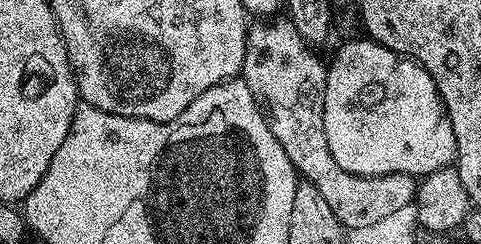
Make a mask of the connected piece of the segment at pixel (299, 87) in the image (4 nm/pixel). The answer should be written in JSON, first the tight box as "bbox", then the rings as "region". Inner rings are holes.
{"bbox":[241,21,417,228],"region":[[[255,21],[248,26],[247,29],[247,52],[245,53],[245,61],[243,62],[243,69],[241,77],[249,85],[249,93],[253,93],[255,102],[259,104],[264,115],[267,116],[267,124],[273,133],[273,137],[277,137],[277,141],[281,141],[281,149],[285,149],[285,153],[289,157],[289,161],[295,167],[296,172],[306,182],[317,185],[317,190],[321,192],[321,197],[325,197],[325,202],[329,204],[329,209],[333,209],[333,213],[337,217],[337,221],[343,224],[344,228],[349,226],[360,227],[363,224],[373,223],[379,218],[385,218],[390,211],[395,211],[400,204],[406,203],[412,206],[415,197],[415,188],[417,186],[417,179],[414,175],[354,175],[345,169],[341,169],[341,165],[337,165],[337,161],[333,161],[333,153],[329,153],[329,145],[325,141],[325,125],[323,124],[323,102],[325,101],[325,85],[327,84],[327,69],[328,64],[325,59],[319,55],[314,55],[312,48],[309,46],[306,39],[299,34],[299,30],[294,23],[284,21],[284,23],[271,23],[275,21]]]}

